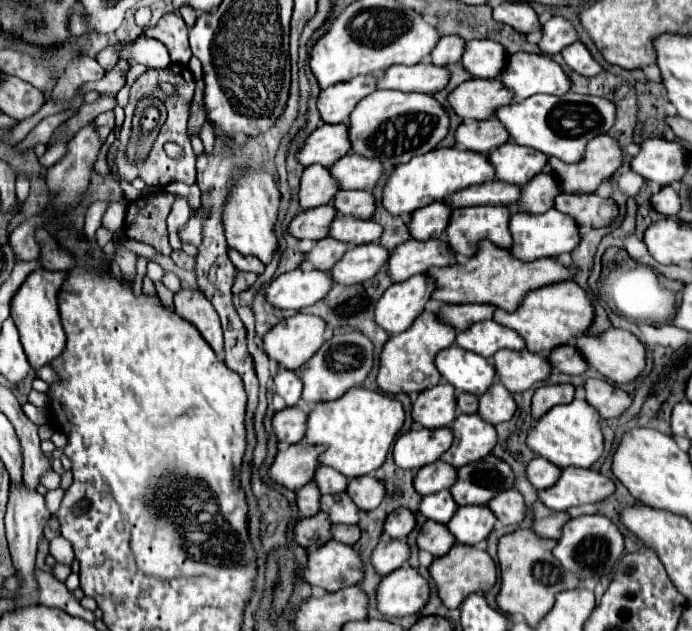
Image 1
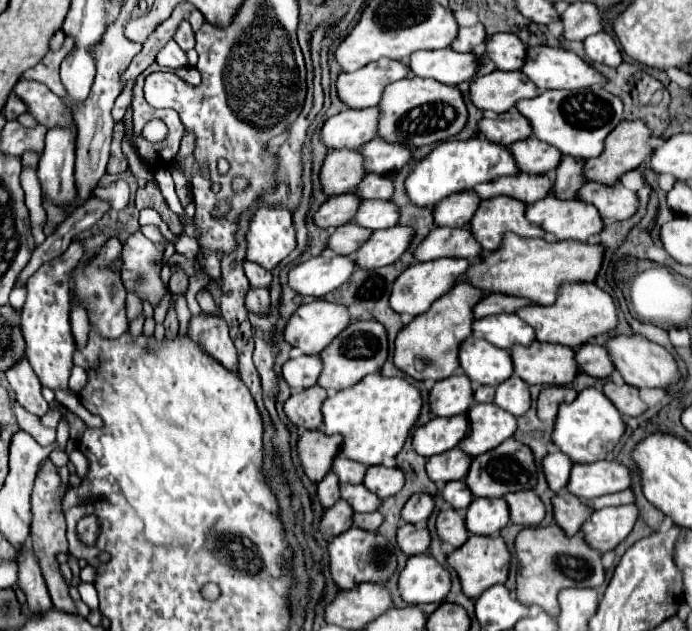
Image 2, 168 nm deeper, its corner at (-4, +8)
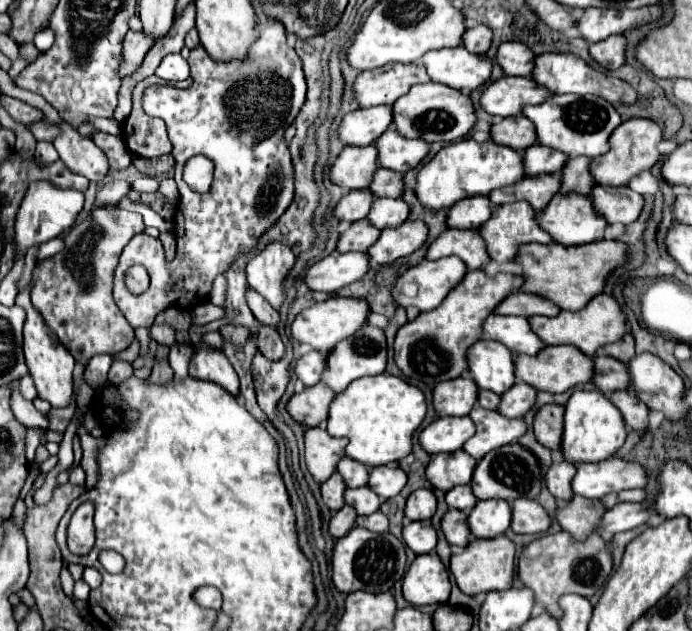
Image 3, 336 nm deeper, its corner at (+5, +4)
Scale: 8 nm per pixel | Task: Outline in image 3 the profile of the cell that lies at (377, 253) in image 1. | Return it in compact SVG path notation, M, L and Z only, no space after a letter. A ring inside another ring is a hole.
M406 221L400 227L382 229L380 239L368 249L374 263L386 265L420 249L428 239L428 227L422 221Z

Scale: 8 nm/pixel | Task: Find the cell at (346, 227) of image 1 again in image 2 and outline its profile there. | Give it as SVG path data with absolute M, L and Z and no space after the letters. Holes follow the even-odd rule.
M361 201L353 223L367 229L387 229L397 225L399 213L391 201Z

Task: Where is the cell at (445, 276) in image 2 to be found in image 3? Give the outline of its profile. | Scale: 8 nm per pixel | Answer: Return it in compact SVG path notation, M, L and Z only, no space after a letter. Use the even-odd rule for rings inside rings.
M448 257L448 259L438 259L438 261L424 259L422 263L410 267L404 275L400 275L398 283L394 285L392 295L402 307L414 305L420 311L430 311L430 309L436 309L446 299L446 295L452 291L452 287L456 287L464 279L466 271L468 269L464 263L460 263L460 257Z

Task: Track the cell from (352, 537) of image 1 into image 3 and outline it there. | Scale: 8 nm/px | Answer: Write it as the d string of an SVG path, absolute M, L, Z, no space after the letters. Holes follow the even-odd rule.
M376 511L376 513L372 513L372 515L358 517L358 519L356 519L356 525L366 527L366 529L370 529L370 531L378 531L378 533L382 533L382 531L388 529L388 517L386 517L384 513Z

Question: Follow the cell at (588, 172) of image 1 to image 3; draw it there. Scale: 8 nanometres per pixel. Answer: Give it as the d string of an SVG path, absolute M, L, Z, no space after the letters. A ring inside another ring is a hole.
M628 119L610 137L610 151L606 155L600 155L592 159L592 175L598 185L610 185L610 187L620 187L628 185L632 177L636 177L642 171L652 169L658 159L658 143L662 141L662 131L652 119Z

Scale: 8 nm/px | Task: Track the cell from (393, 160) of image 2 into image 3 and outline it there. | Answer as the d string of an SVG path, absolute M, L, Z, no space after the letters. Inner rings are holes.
M388 129L374 147L378 149L378 165L398 173L414 169L430 151L430 143L422 139L404 139L396 129Z

